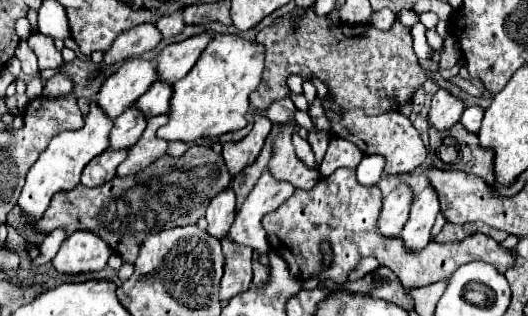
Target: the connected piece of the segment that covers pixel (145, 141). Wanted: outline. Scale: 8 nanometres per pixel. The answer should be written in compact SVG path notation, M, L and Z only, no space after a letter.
M167 115L159 117L149 117L147 127L139 141L127 151L127 159L117 167L117 177L127 177L143 171L149 167L153 161L157 161L161 155L167 151L167 141L159 141L155 137L155 131L167 123Z

